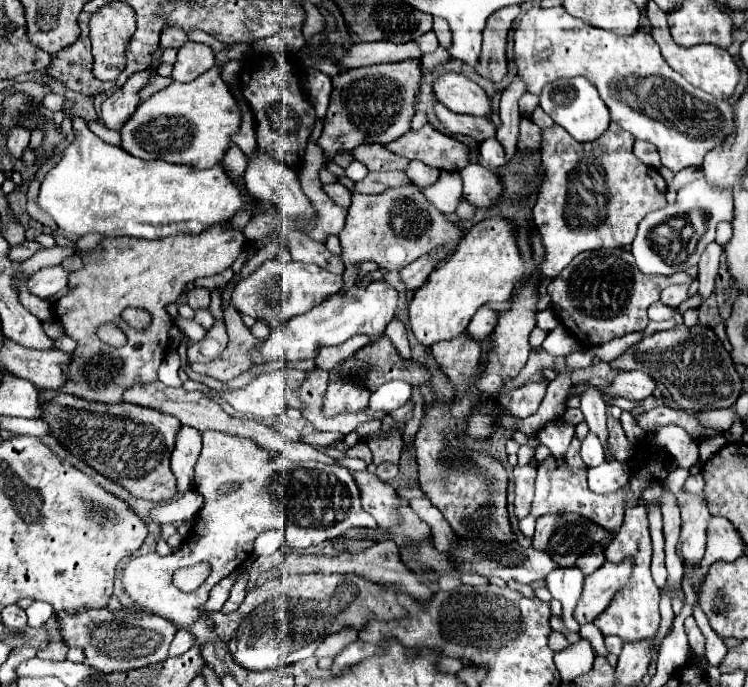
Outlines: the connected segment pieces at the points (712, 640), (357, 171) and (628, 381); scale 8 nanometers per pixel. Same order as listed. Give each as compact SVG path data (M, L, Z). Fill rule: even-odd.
M695 607L693 617L695 617L697 625L701 627L701 631L703 631L705 639L707 639L707 659L709 659L709 663L711 663L713 667L719 667L719 665L723 663L725 655L727 655L727 647L725 647L723 641L717 637L717 633L709 627L709 623L707 623L707 619L705 619L705 615L703 615L703 611L701 611L699 607Z
M353 161L349 167L345 169L345 173L353 182L358 182L366 177L368 169L362 163Z
M627 371L627 373L619 373L617 379L607 389L603 389L603 395L625 397L631 401L643 401L643 399L651 397L655 389L657 389L657 385L647 373Z

